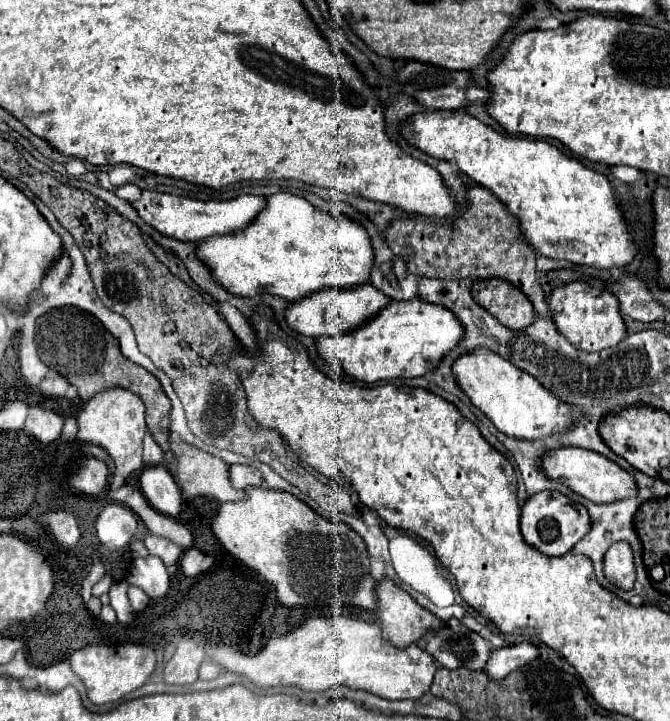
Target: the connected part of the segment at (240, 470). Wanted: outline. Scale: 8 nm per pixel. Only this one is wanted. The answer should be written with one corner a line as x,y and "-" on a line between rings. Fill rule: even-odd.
232,465
230,467
230,479
232,479
232,485
236,489
262,487
262,483
264,483
262,473
252,465

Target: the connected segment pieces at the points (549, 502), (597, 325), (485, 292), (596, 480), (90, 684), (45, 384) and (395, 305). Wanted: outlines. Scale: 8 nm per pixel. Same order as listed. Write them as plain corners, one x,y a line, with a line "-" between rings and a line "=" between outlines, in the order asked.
542,491
532,495
524,507
520,517
522,537
528,545
538,549
544,555
566,555
590,529
590,517
584,505
572,503
566,495
558,491
=
582,279
560,285
552,291
548,301
556,331
566,337
576,349
582,351
602,351
606,347
618,345
626,335
626,325
616,305
616,297
602,287
594,287
=
504,279
474,281
472,297
508,329
524,329
536,319
536,311
528,297
=
560,447
554,451
546,451
542,455
540,471
548,479
570,487
574,493
590,499
592,503
610,503
616,499
632,497
636,493
636,481
628,471
624,471
614,461
604,459
600,453
592,453
592,451
580,449
580,447
=
126,643
126,645
118,645
118,647
86,645
86,647
78,649
76,653
72,653
70,667
86,685
86,695
88,695
90,703
104,705
104,703
118,701
124,695
128,695
130,691
142,687
154,673
156,655
154,655
152,647
134,645
134,643
=
46,377
42,383
40,383
40,391
48,397
64,397
66,391
68,391
68,381
62,379
62,377
=
390,301
364,329
346,333
346,337
318,337
318,355
331,367
339,366
345,375
366,383
378,383
398,377
422,377
436,369
446,355
462,339
462,323
442,305
416,301

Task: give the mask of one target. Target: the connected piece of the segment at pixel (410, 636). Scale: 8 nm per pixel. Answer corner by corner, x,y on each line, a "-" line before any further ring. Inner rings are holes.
384,579
378,583
378,589
376,589
376,595
378,595
378,607
376,607
376,615
378,615
378,621
380,621
380,627
384,631
384,637
388,641
392,641
396,647
400,649
406,649
408,645
412,643
420,643
422,637
432,629
432,631
438,631
444,623
442,619
438,619
436,615
432,615
428,609
420,607
402,587
398,587
392,579

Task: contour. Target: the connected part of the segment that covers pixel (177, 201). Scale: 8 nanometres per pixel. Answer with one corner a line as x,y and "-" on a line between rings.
142,191
140,199
132,203
138,215
158,229
162,235
178,241
200,241
214,235
232,233
244,229
248,223
256,219
256,215
264,209
264,199
254,195
240,195
228,201
200,201
190,197
178,197
170,193
156,193
156,191

